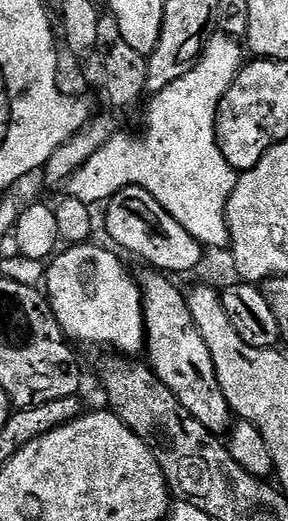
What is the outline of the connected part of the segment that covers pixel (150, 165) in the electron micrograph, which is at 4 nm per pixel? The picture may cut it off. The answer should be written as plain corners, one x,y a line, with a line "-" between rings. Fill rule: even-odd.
223,33
213,34
204,45
204,52
200,60
186,73
186,77
178,77
174,85
166,85
166,89
155,92
151,96
152,104
148,107
148,120
144,123
144,132
141,135
123,135
117,133
110,142
102,145
86,165
79,167
75,178
104,179
104,187
108,193
115,193
127,187
141,187
190,233
205,248
224,247
231,244
232,238
228,232
228,202
236,188
238,173
222,155
222,149
216,140
216,114
220,108
222,97
230,89
240,72
241,44

